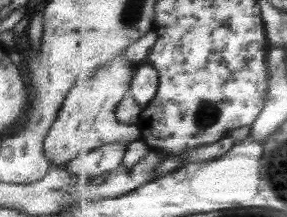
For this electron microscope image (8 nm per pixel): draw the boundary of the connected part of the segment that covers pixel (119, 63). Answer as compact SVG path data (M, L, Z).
M127 49L123 55L99 68L97 76L73 82L67 96L63 98L63 105L57 112L55 122L44 139L44 154L53 167L65 167L75 156L81 156L83 153L89 156L91 151L109 144L130 144L142 139L139 127L122 123L118 118L119 104L131 94L136 76L137 65L128 57L129 53Z

